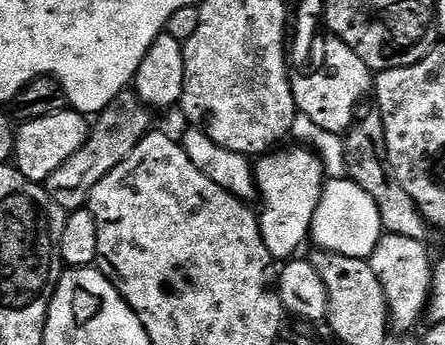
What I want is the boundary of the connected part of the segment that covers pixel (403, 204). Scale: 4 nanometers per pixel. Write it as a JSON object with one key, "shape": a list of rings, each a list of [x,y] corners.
{"shape":[[[377,111],[366,113],[362,114],[361,120],[345,137],[350,180],[356,181],[361,191],[369,191],[373,203],[377,203],[381,211],[383,228],[388,234],[426,242],[427,232],[429,232],[427,220],[417,207],[417,203],[413,203],[413,195],[409,195],[405,187],[401,187],[401,183],[391,172],[391,163],[387,160],[385,123]]]}

